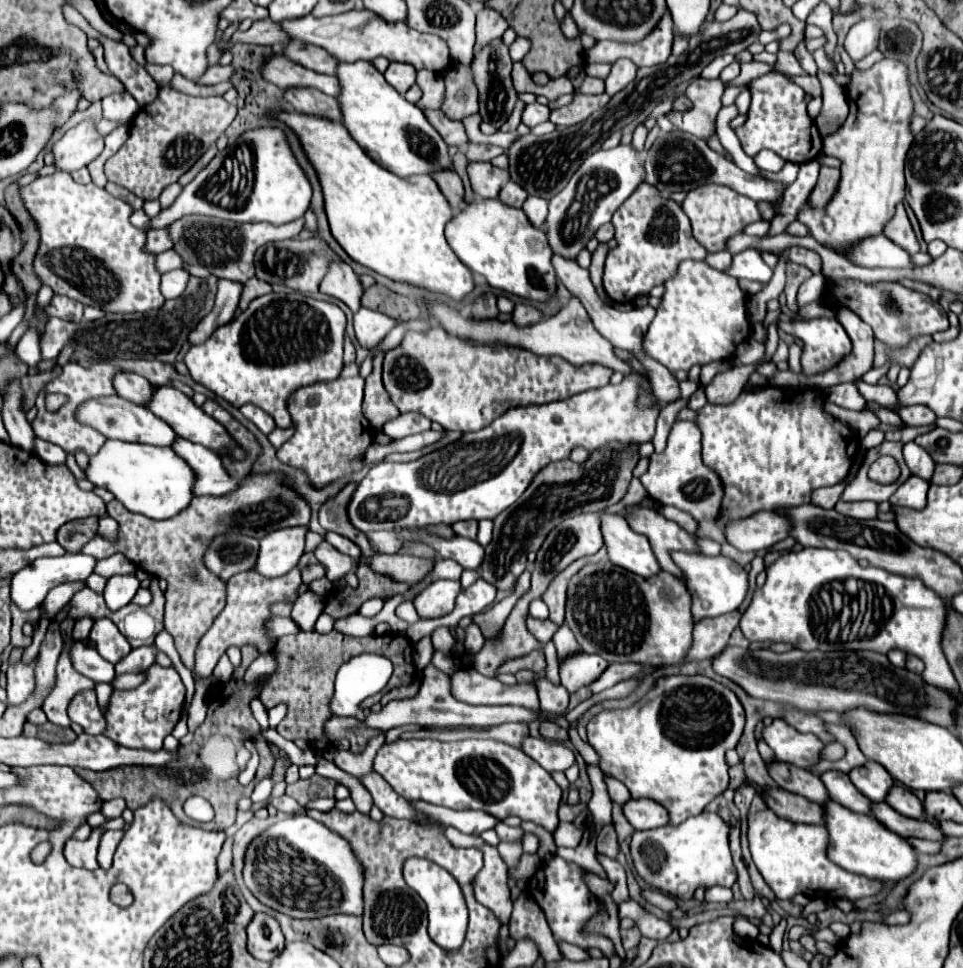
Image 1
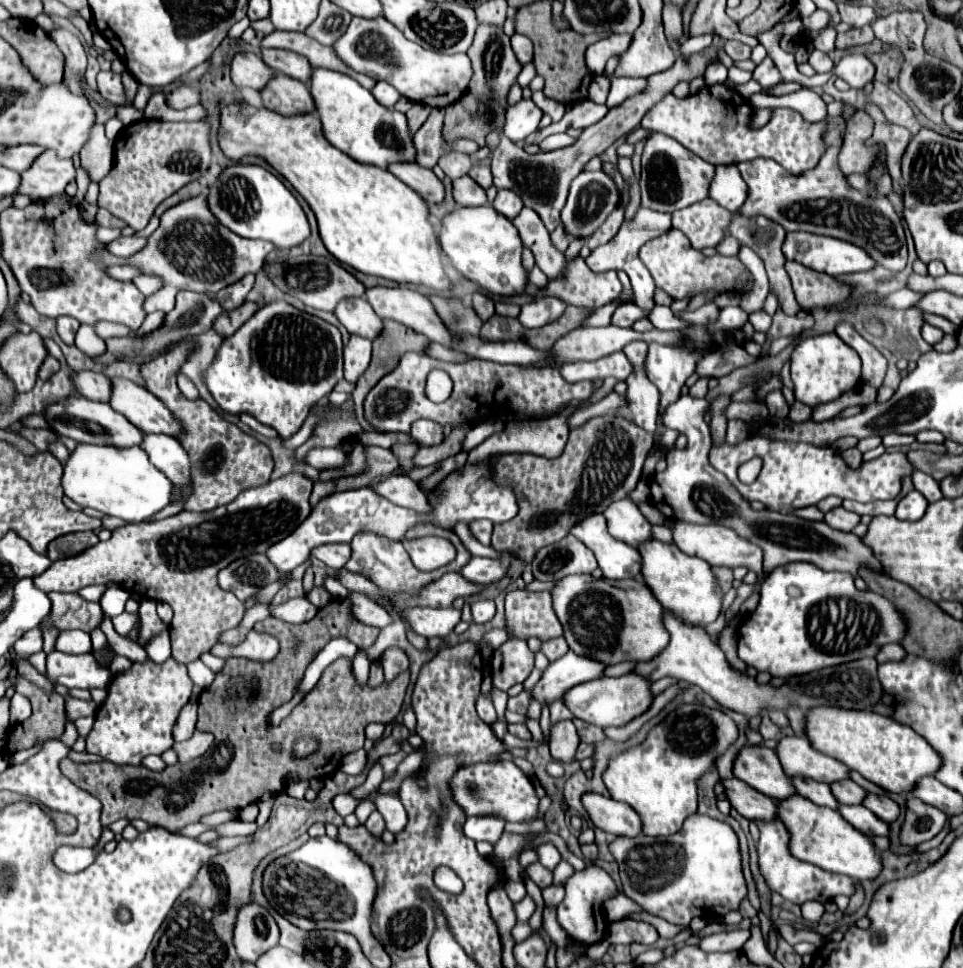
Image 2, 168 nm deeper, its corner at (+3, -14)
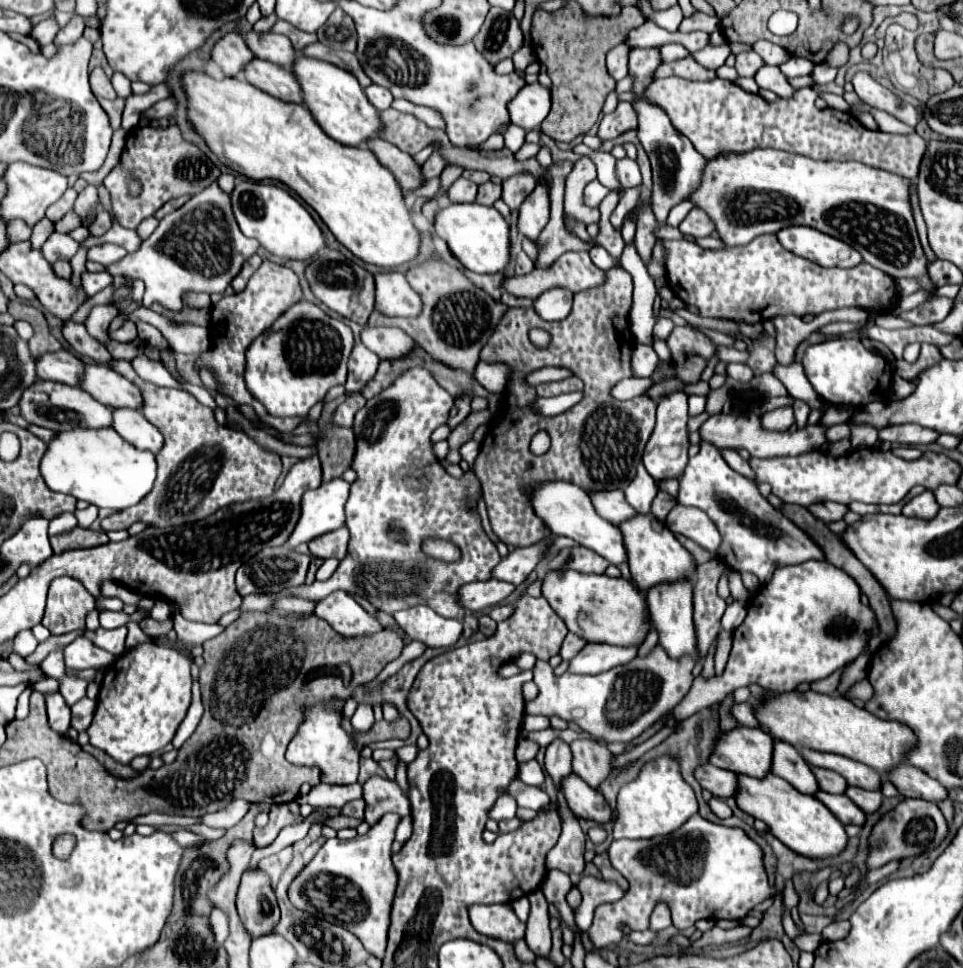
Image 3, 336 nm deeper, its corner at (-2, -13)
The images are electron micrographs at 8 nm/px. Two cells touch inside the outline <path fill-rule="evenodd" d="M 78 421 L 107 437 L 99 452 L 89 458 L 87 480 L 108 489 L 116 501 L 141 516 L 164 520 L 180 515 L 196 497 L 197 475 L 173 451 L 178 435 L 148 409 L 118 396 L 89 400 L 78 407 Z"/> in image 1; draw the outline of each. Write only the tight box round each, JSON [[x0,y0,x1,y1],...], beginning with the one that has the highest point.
[[78,396,178,448],[87,439,197,520]]

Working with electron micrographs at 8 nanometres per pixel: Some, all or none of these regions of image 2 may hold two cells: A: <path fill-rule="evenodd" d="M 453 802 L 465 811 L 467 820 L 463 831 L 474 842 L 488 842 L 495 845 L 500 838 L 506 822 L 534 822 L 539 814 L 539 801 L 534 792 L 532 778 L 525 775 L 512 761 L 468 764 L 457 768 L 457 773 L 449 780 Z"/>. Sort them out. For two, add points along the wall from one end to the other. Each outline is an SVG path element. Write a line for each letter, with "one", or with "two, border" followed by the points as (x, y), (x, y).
A: two, border (468, 817), (473, 814), (492, 814), (500, 816), (505, 822)

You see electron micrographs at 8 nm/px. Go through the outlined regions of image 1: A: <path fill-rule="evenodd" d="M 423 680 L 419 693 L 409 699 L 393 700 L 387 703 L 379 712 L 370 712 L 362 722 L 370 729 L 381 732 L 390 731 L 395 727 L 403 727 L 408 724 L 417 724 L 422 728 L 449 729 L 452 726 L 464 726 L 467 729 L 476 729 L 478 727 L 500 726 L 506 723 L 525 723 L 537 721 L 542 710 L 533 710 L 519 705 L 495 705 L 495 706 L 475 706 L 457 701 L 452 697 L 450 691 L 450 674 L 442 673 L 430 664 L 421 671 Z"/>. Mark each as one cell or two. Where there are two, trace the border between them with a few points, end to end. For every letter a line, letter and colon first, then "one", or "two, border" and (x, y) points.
A: one

